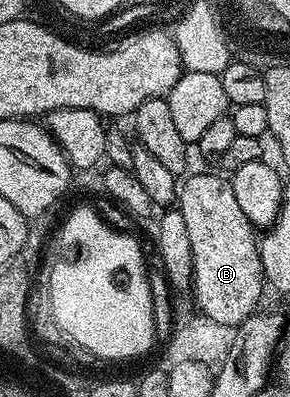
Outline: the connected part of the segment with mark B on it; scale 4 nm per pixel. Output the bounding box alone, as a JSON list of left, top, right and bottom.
[176,172,264,326]

